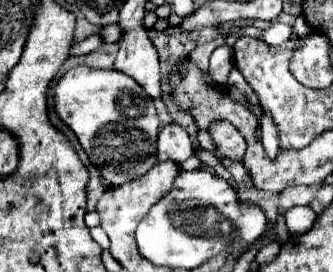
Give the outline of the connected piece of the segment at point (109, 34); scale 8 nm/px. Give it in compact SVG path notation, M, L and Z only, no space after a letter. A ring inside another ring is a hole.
M119 24L105 26L105 28L99 30L99 38L103 38L103 42L107 42L107 44L119 42L119 40L121 40L121 34L123 34L123 28L121 28Z

